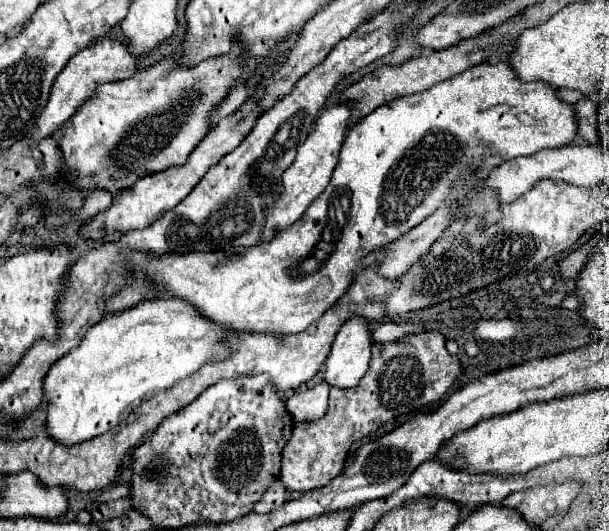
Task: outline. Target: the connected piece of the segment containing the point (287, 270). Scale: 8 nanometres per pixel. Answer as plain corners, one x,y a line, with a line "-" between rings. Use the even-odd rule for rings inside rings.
497,61
497,63
479,63
473,65
469,69
465,69
463,73
449,77
445,81
435,83
433,87
421,91
421,93
413,93
413,95
405,95
401,99
395,99
391,103
385,103
381,107
377,107
373,113
369,113
369,117
363,117
363,121
359,121
357,125
353,125
343,141
341,147
341,155
339,155
339,163
333,171
333,177
327,185
327,189
309,205
309,209
305,211
305,215
293,223
293,227
283,229
281,233
277,233
271,241
267,243
259,243
253,247
229,247
225,251
191,251
191,253
163,253
163,255
155,255
155,253
139,253
137,249
129,251
129,255
125,255
127,261
127,269
129,269
129,277
137,279
137,275
143,275
145,283
149,283
157,293
161,293
163,297
175,297
175,299
183,299
187,303
191,303
201,317
205,317
209,323
221,327
227,333
267,333
273,337
283,337
289,333
299,333
301,329
307,329
313,321
317,321
317,317
321,317
321,313
325,313
325,309
329,309
329,305
333,305
333,301
337,301
337,297
341,297
341,293
345,293
345,289
349,287
349,281
353,281
355,269
359,267
357,261
361,257
365,257
365,253
395,241
397,237
401,237
401,233
409,231
411,227
419,225
425,217
429,217
435,209
439,209
447,199
449,199
449,189
451,185
457,181
457,177
461,175
461,171
465,171
465,167
471,163
481,175
489,173
493,167
501,165
501,161
513,159
517,155
533,155
541,149
555,149
555,147
563,147
569,145
577,135
577,115
575,115
575,105
567,103
563,99
559,99
557,89
553,89
549,83
541,83
541,81
521,81
517,77
517,73
513,71
513,67
505,61

